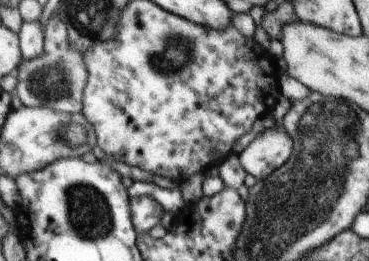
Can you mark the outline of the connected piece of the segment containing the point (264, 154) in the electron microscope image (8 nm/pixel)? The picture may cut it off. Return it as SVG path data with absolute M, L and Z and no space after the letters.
M272 127L258 133L238 154L246 174L264 180L281 167L293 153L291 135L282 127Z

